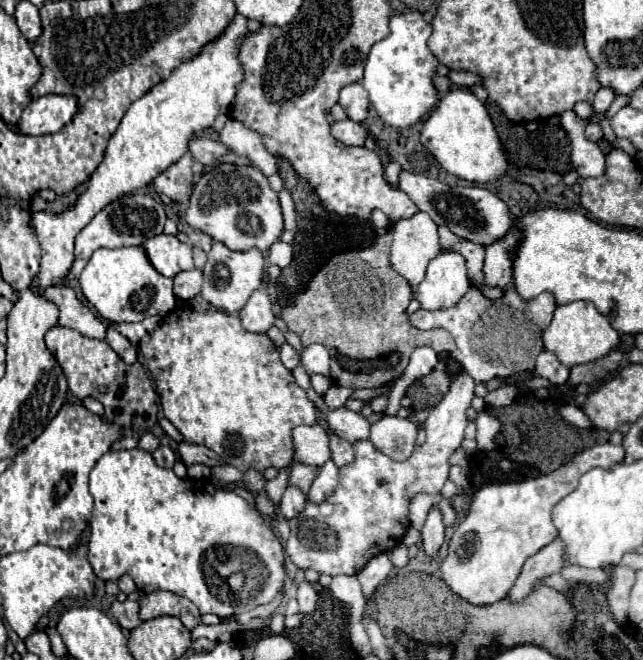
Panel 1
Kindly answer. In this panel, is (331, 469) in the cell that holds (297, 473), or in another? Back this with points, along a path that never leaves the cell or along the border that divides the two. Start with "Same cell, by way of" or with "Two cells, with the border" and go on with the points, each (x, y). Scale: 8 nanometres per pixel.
Two cells, with the border (307, 495), (310, 491), (310, 488), (312, 487), (312, 482), (314, 482), (314, 478), (316, 478), (316, 476), (318, 475), (319, 467)

